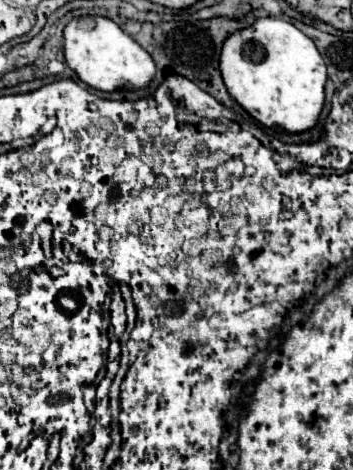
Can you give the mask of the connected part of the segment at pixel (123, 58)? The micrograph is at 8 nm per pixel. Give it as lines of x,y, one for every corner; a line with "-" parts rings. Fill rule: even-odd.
79,16
69,20
63,30
63,54
67,66
75,70
87,86
103,92
137,90
147,86
155,76
155,64
149,52
105,16

